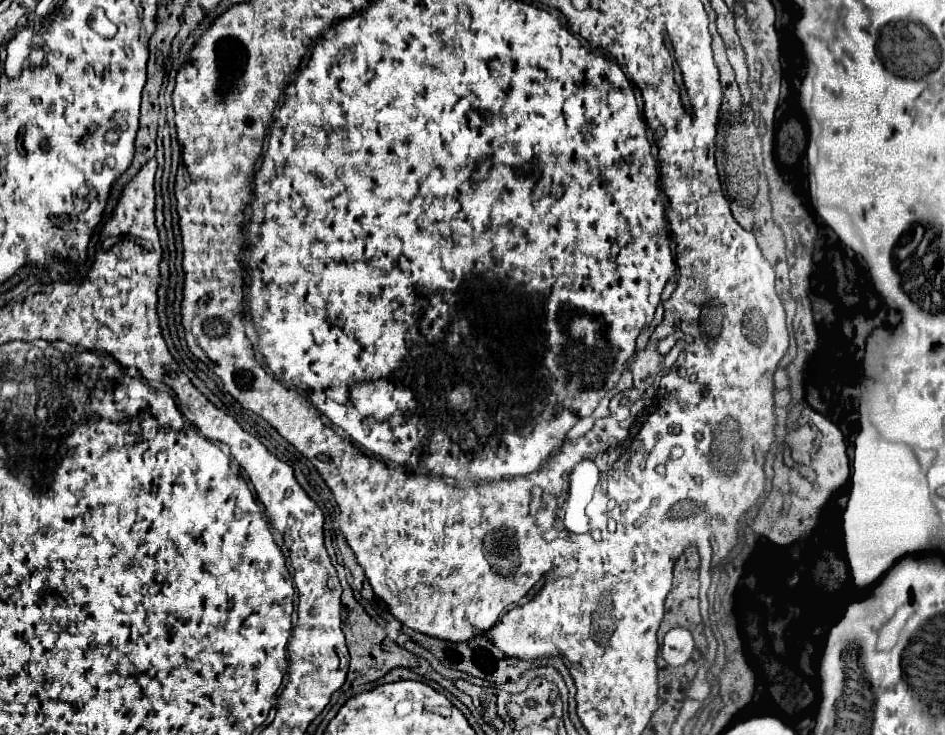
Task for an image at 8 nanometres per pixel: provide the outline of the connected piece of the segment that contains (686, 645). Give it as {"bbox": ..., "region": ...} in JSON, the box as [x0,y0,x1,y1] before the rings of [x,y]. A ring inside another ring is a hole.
{"bbox":[661,627,693,667],"region":[[[683,627],[671,629],[663,639],[661,653],[663,653],[663,659],[673,667],[679,667],[679,665],[687,663],[691,659],[691,653],[693,653],[691,633]]]}

